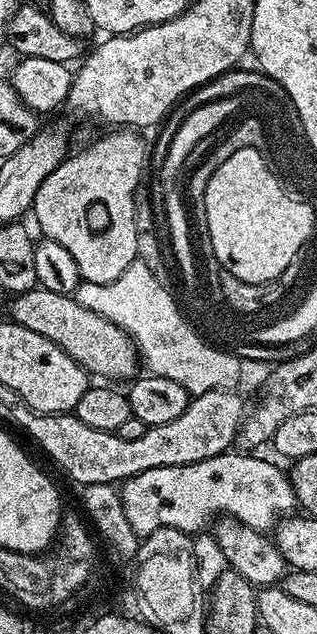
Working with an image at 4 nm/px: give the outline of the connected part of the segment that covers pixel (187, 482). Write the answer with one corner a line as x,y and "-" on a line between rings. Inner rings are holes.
223,453
199,463
144,469
121,484
124,517
145,537
161,527
195,533
219,518
229,517
263,533
269,532
296,507
294,484
284,470
254,453

